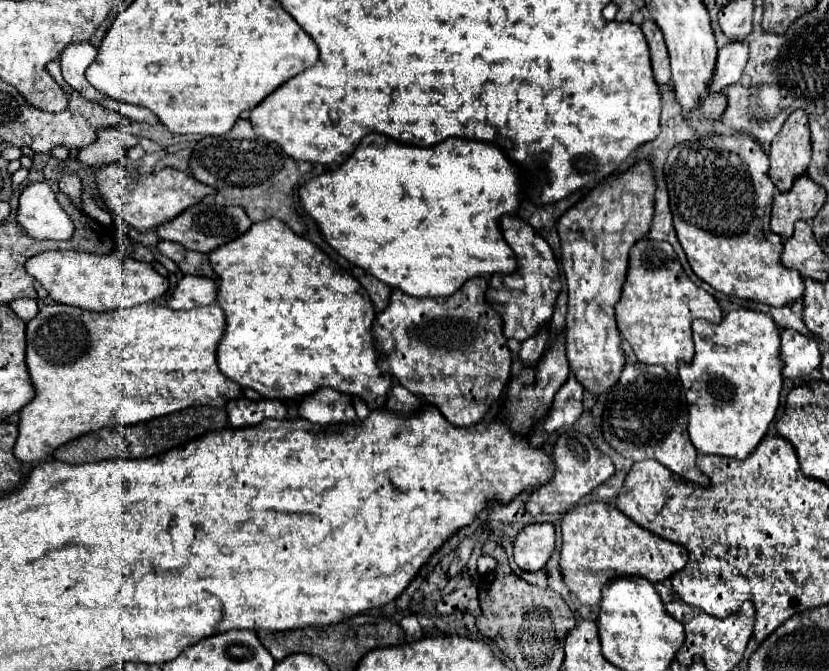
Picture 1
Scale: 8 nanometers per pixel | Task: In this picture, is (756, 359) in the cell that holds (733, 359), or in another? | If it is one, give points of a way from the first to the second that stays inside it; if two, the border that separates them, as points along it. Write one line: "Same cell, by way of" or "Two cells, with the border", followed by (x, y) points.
Same cell, by way of (745, 358)

